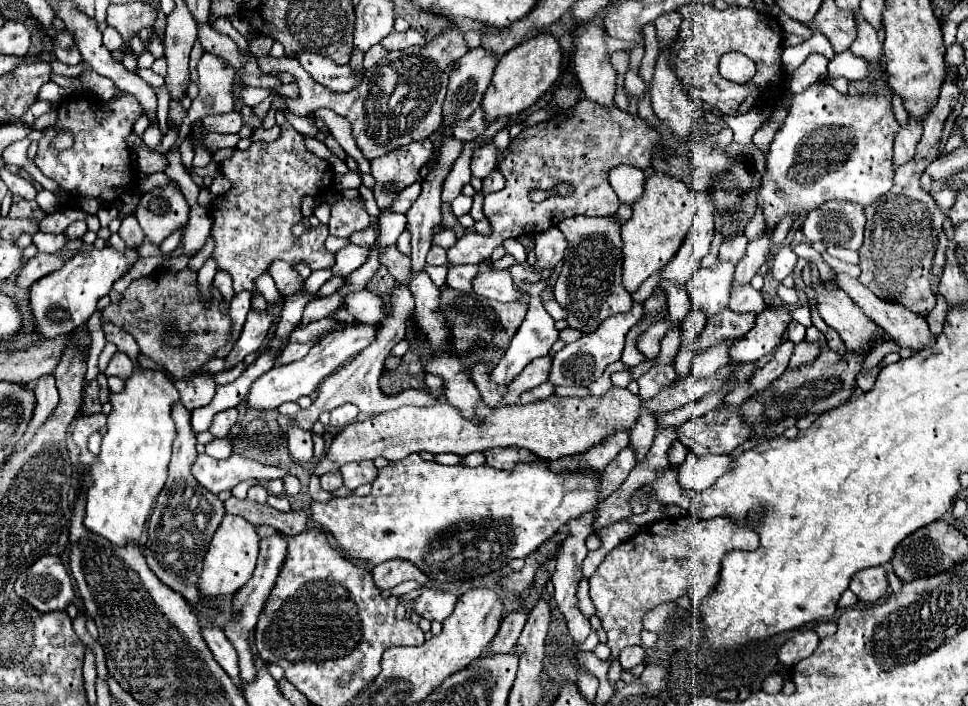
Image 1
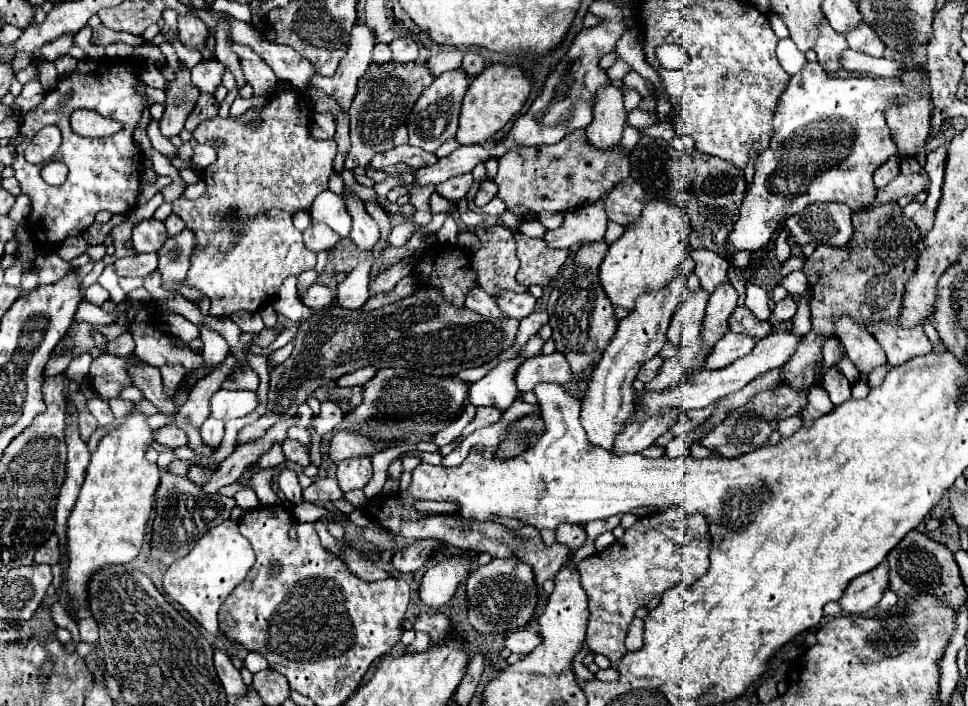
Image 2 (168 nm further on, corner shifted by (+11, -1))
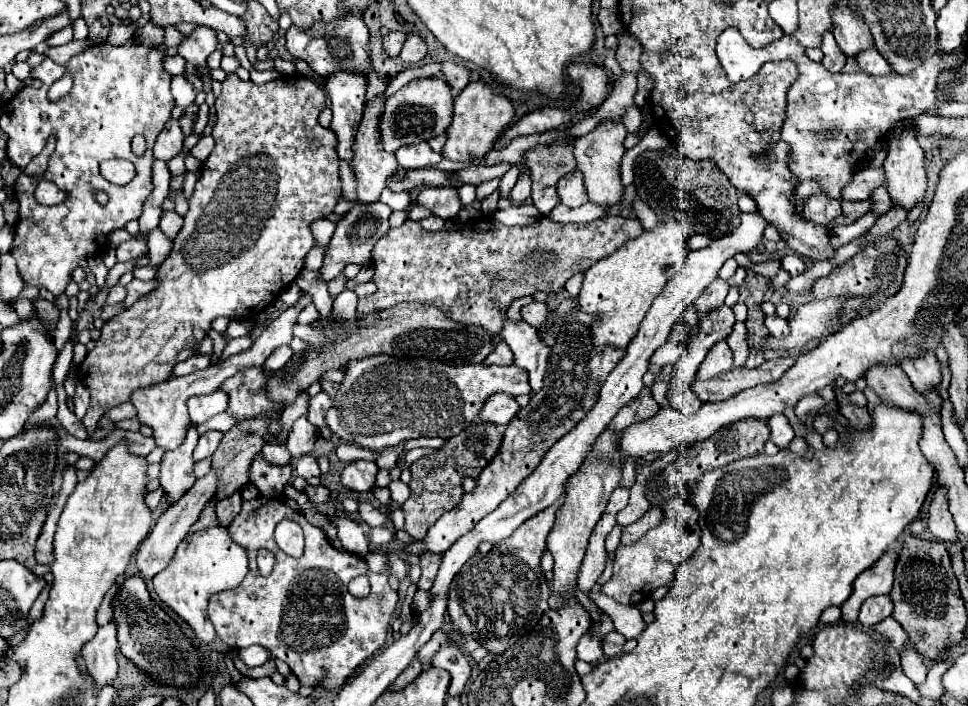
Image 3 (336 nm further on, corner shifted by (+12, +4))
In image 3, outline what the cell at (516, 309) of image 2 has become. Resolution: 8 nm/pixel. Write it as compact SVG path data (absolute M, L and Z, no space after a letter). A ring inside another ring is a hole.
M531 301L529 305L525 305L525 309L521 309L521 317L533 325L533 327L545 327L547 325L547 305L545 303L537 303L537 301Z

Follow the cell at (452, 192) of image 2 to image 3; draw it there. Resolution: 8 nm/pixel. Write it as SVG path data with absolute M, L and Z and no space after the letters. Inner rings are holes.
M427 187L419 193L417 203L429 207L433 215L441 217L443 221L459 217L459 211L463 207L457 189L449 189L449 187L431 187L431 189Z

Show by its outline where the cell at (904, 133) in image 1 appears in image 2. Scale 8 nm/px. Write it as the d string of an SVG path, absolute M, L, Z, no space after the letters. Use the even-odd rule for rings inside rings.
M892 156L886 164L882 164L876 172L874 172L874 186L876 188L884 188L888 186L900 172L900 160L896 156Z

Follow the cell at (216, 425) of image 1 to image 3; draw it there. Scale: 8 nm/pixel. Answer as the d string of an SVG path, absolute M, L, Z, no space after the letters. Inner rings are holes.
M207 431L199 437L199 443L193 451L193 459L199 461L199 459L205 459L205 457L211 457L215 453L215 449L219 447L219 441L221 441L223 433L221 431Z

